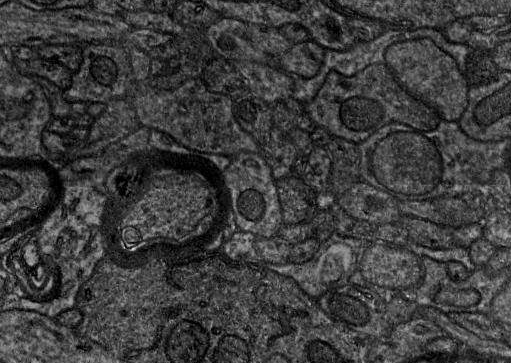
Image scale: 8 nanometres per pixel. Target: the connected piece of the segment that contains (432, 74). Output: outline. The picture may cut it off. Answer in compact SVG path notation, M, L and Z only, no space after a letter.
M419 38L391 44L385 51L385 64L401 87L432 107L446 121L458 121L467 107L469 83L455 59L431 39Z

